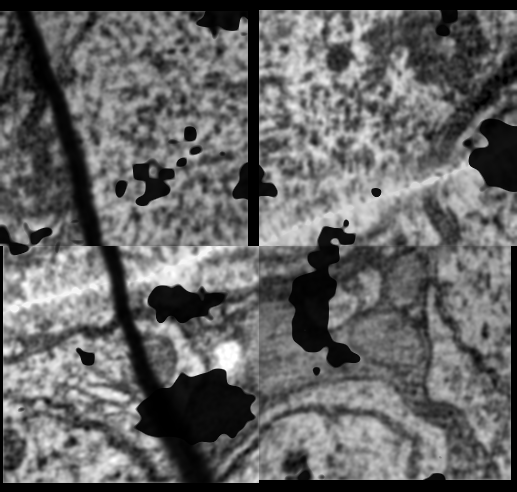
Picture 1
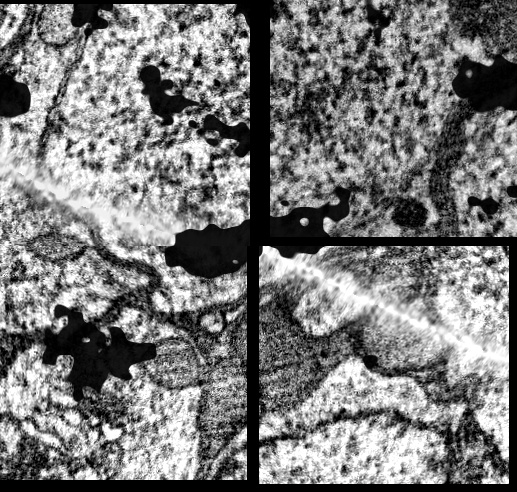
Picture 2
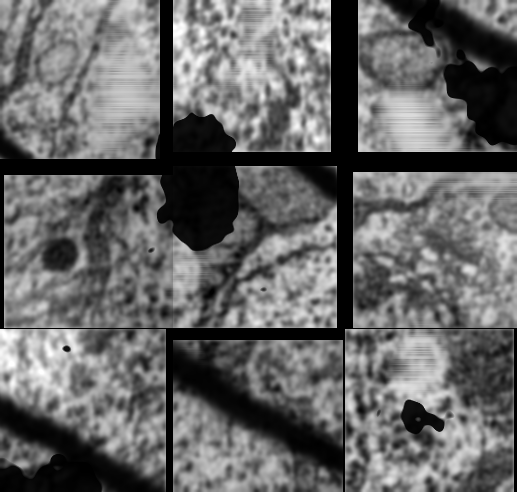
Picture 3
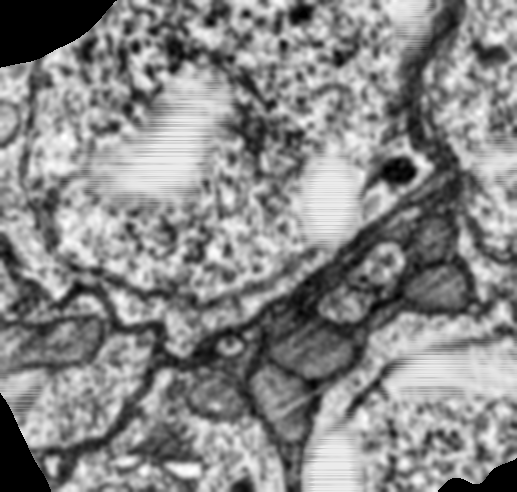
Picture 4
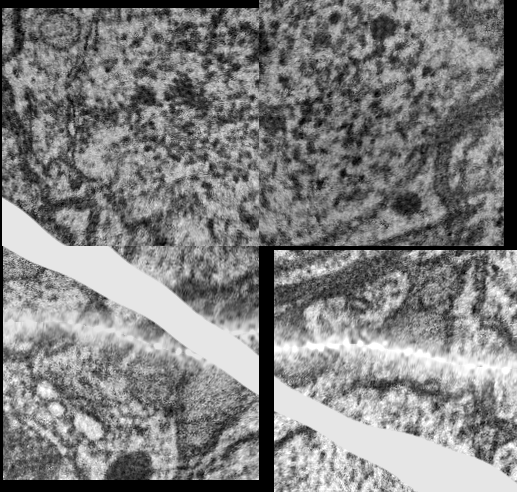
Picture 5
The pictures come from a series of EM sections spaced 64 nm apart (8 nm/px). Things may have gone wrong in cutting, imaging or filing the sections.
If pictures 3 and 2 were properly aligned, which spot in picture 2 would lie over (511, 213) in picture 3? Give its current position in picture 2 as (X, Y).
(163, 366)

